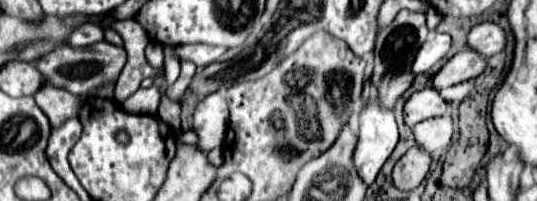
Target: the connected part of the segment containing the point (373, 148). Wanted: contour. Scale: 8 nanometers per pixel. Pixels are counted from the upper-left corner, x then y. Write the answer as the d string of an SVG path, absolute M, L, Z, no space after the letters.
M377 99L369 101L361 109L359 127L361 133L353 159L361 179L365 179L371 185L387 157L393 153L399 141L399 131L393 111L381 107Z

